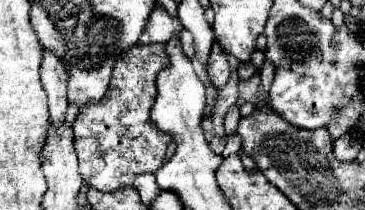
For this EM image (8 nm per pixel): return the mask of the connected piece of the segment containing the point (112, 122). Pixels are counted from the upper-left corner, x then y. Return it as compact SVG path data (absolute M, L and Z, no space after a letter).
M165 44L131 46L117 60L105 96L79 110L73 124L73 146L79 156L83 180L97 186L97 190L113 192L131 186L137 174L155 172L163 164L165 150L173 138L161 134L161 130L153 130L153 122L149 122L153 94L157 94L155 78L161 66L165 66Z

